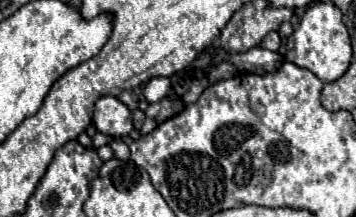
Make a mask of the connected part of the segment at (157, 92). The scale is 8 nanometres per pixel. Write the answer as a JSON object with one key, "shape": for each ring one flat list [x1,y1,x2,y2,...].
{"shape":[[154,78,148,82,144,88,144,96,148,94,148,102,160,102,170,90,170,80,168,78]]}

